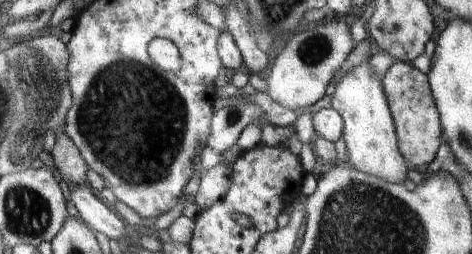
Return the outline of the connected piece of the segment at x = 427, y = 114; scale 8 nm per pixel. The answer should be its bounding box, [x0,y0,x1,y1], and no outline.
[381,62,443,170]

